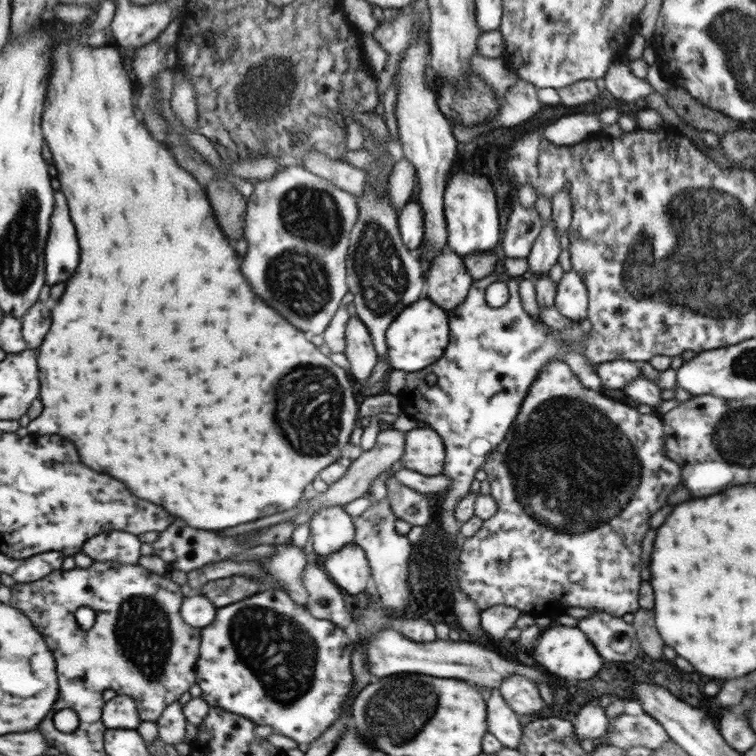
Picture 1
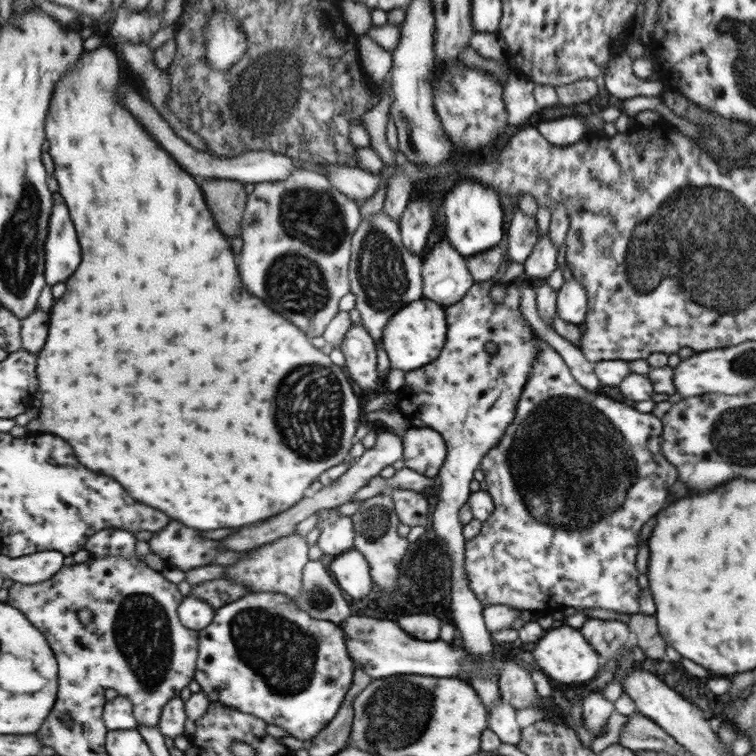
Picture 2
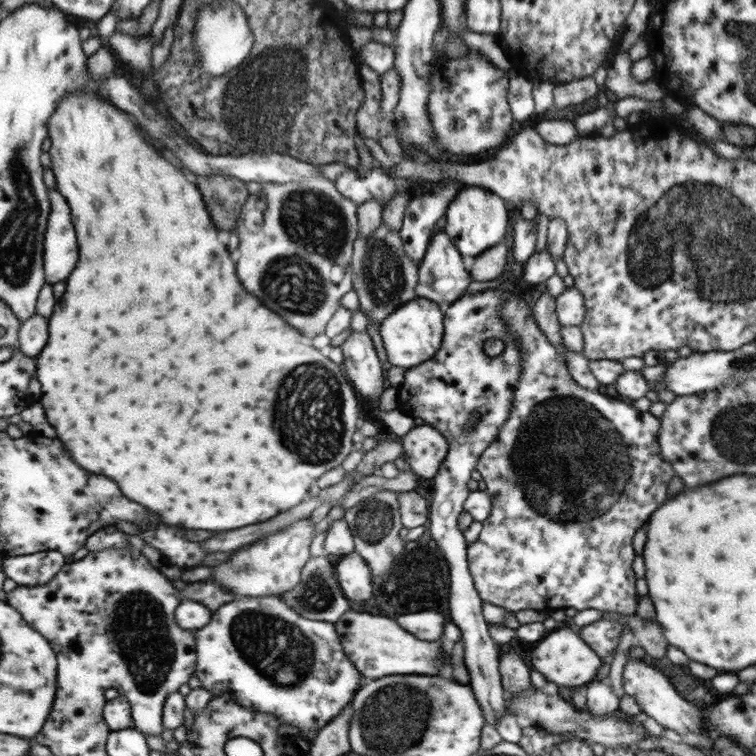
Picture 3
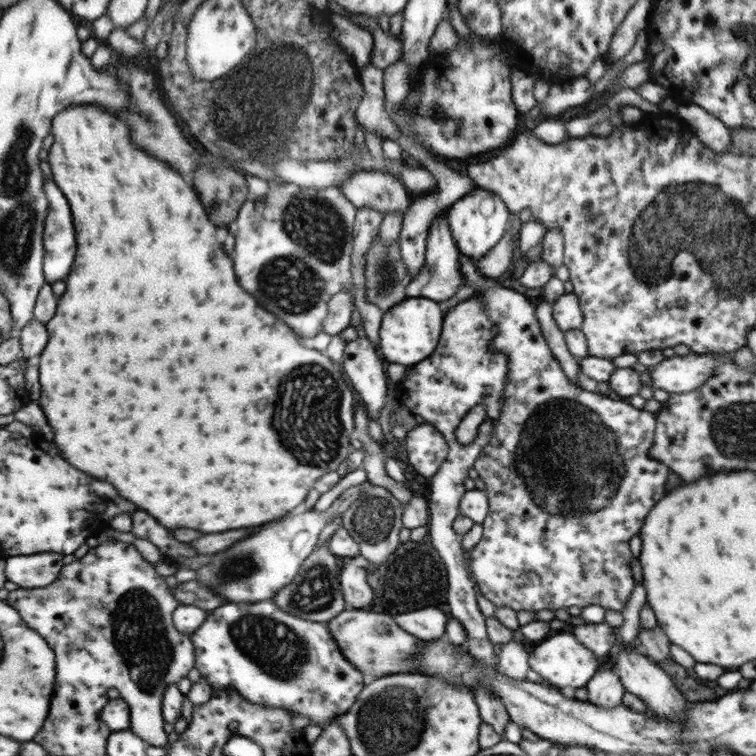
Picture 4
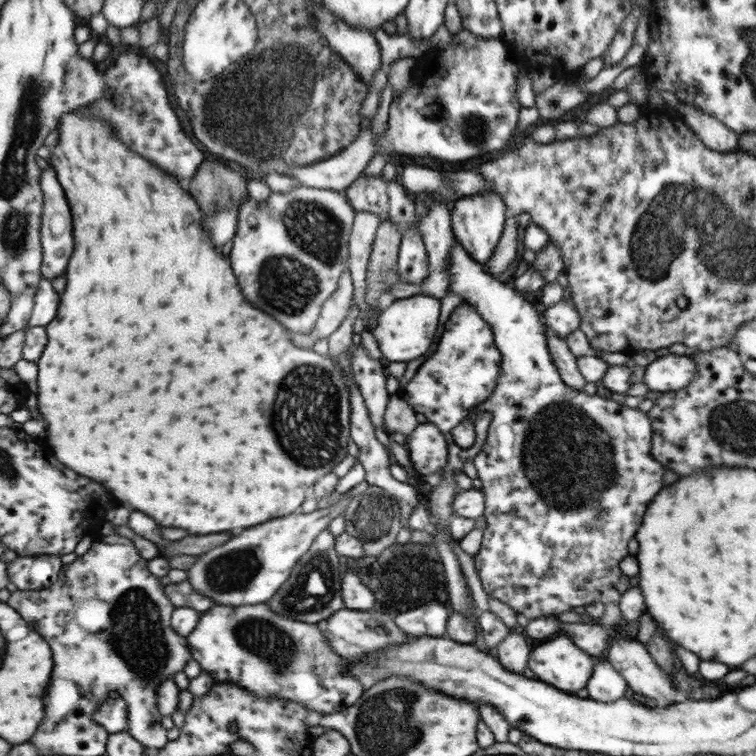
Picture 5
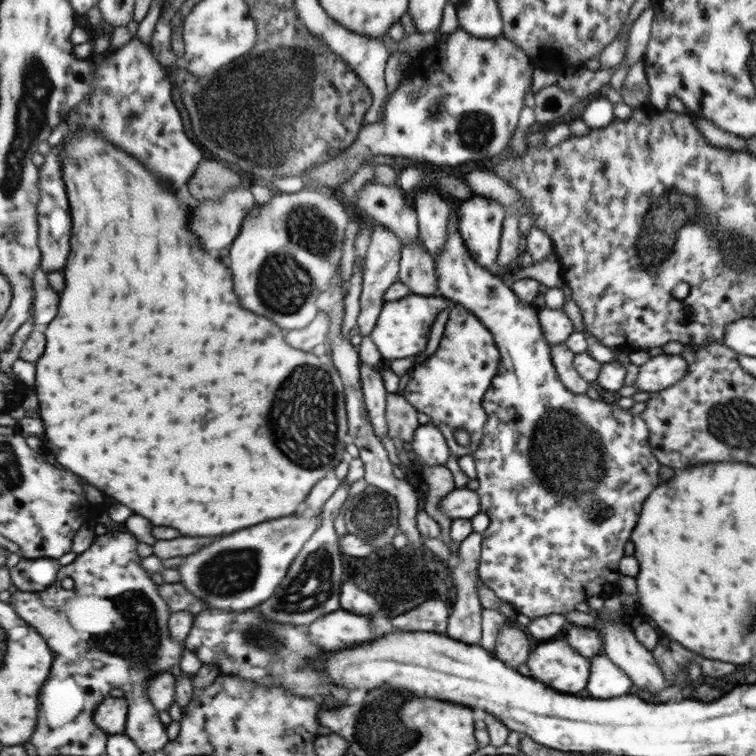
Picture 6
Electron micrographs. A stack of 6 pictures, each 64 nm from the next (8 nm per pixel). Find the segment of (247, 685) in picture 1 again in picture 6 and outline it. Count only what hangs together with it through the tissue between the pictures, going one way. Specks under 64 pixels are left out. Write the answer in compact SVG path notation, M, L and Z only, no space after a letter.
M206 608L204 614L195 616L196 630L193 626L192 632L186 637L184 646L196 658L206 664L218 665L222 675L240 675L244 680L264 686L284 686L299 697L320 702L324 709L330 709L328 701L331 699L338 702L338 707L347 705L348 696L354 688L339 686L325 672L306 666L306 658L320 652L322 648L308 640L304 628L266 622L254 608L246 612L222 612L217 608L214 610L216 614Z

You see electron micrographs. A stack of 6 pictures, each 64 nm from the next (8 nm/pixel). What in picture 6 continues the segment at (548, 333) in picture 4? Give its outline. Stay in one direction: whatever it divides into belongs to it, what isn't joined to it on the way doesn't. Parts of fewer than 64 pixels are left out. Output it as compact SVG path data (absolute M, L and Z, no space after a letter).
M563 345L552 346L551 355L562 384L574 394L586 395L589 382L585 381L574 368L575 354Z

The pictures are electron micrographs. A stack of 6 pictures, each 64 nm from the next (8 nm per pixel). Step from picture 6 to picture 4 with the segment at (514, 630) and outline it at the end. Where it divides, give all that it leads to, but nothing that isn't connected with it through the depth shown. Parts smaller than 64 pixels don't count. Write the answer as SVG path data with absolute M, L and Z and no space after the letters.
M510 640L499 647L497 670L516 680L526 679L526 672L530 670L529 654L524 644L518 640Z

